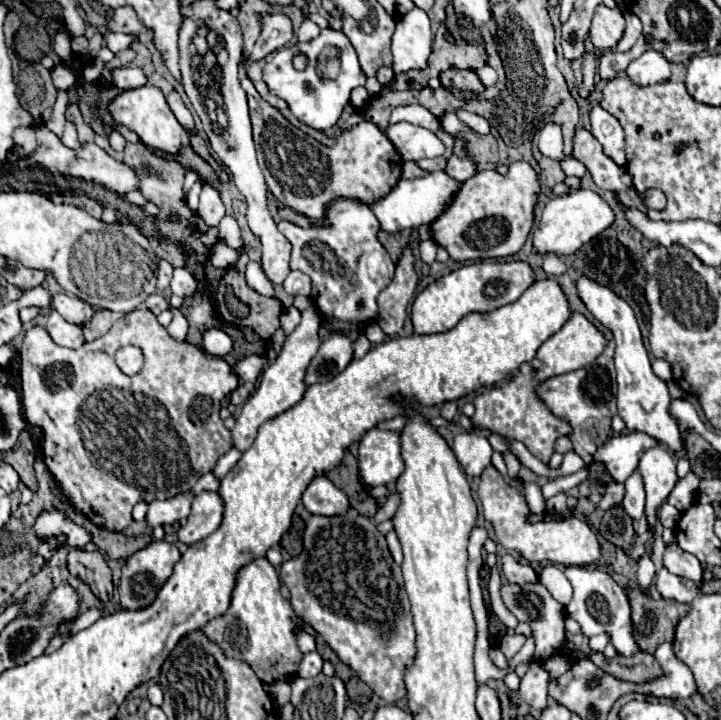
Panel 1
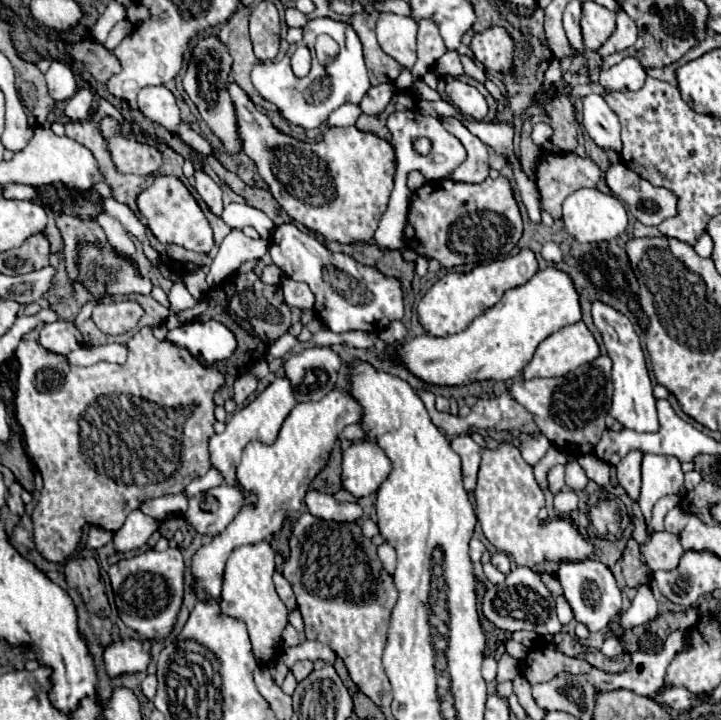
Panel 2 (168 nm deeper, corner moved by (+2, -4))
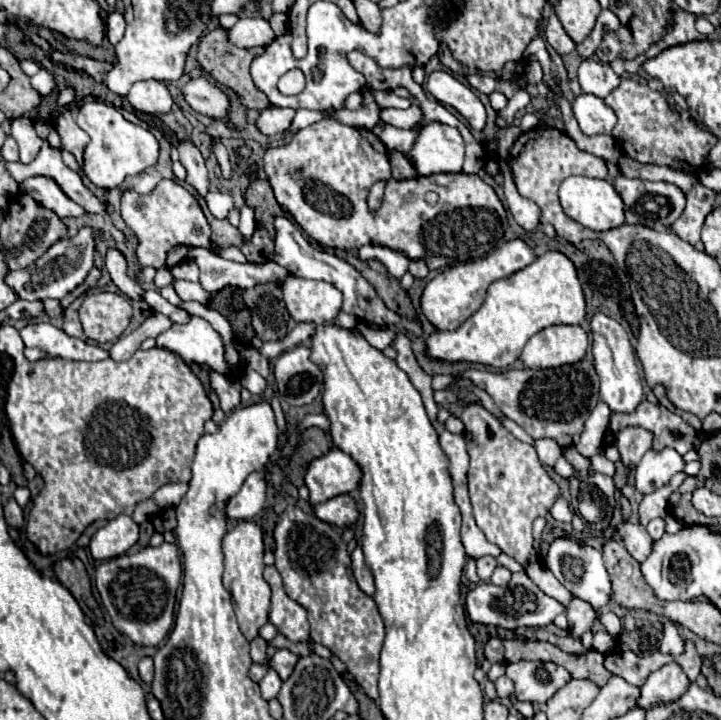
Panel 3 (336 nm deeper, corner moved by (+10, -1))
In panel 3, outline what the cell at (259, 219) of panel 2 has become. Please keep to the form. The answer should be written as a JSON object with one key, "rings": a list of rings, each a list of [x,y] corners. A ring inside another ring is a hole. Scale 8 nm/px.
{"rings":[[[208,192],[206,204],[208,204],[208,210],[212,212],[214,218],[228,218],[228,214],[234,210],[232,196],[222,194],[222,192]]]}

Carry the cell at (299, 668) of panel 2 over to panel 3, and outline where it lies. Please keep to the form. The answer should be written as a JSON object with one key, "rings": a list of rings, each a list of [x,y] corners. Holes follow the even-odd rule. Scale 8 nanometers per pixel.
{"rings":[[[278,650],[272,656],[272,668],[278,672],[278,676],[282,680],[288,680],[288,676],[292,674],[292,670],[294,670],[296,664],[298,664],[298,656],[292,654],[290,650]]]}

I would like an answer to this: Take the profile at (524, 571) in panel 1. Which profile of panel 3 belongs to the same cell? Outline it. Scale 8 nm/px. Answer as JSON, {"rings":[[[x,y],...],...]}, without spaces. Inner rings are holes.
{"rings":[[[482,556],[476,562],[478,562],[478,576],[480,576],[480,580],[488,582],[492,570],[496,568],[496,558],[494,556]]]}

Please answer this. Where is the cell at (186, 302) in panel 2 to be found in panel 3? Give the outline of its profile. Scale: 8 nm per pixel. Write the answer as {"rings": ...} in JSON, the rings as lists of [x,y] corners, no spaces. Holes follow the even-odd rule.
{"rings":[[[160,268],[160,270],[156,272],[154,284],[158,290],[164,288],[164,286],[172,286],[172,284],[174,284],[174,276],[172,276],[172,272],[170,272],[168,268]]]}

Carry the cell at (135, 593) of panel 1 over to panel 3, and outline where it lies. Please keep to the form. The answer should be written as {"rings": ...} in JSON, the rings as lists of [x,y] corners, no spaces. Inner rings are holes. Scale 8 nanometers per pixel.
{"rings":[[[160,544],[158,548],[146,546],[136,554],[124,554],[118,558],[110,558],[102,562],[96,568],[96,588],[100,592],[102,604],[108,610],[112,624],[118,632],[126,634],[132,642],[140,646],[158,646],[170,632],[174,624],[174,604],[176,604],[176,590],[182,580],[182,566],[180,566],[180,556],[178,556],[178,546],[176,544]]]}

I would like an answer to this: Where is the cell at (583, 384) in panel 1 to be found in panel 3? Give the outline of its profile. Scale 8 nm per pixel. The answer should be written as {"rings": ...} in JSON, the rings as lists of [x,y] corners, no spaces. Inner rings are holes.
{"rings":[[[584,358],[576,364],[564,364],[548,370],[506,370],[506,372],[488,372],[488,370],[466,370],[464,378],[472,380],[478,388],[486,390],[506,418],[522,426],[534,440],[552,438],[562,448],[578,444],[580,434],[584,432],[584,422],[600,400],[600,382],[594,368],[594,362]]]}

